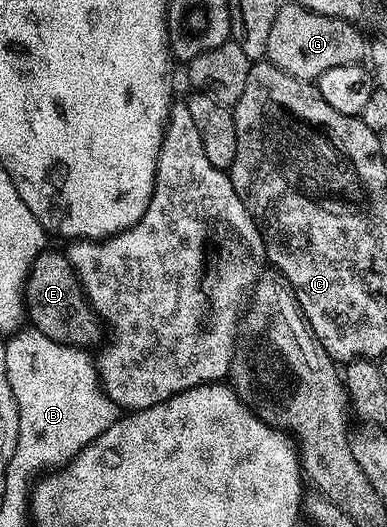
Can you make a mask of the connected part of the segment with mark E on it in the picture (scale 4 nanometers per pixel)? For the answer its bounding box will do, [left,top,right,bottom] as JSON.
[25,249,101,349]

